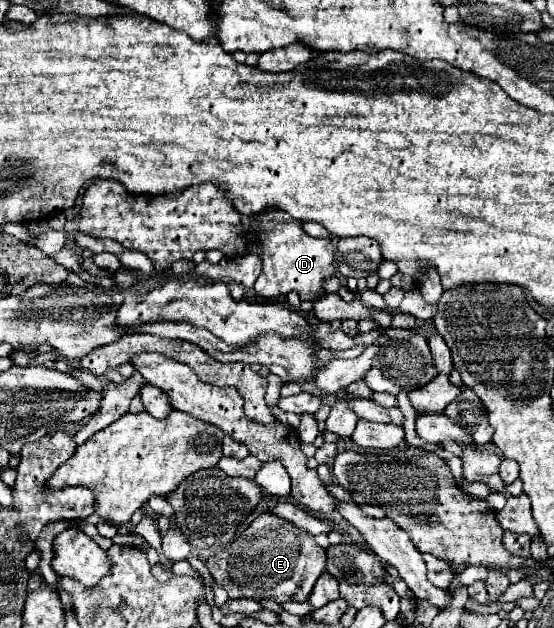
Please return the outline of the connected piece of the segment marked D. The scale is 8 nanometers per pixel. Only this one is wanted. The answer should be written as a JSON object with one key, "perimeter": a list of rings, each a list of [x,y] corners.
{"perimeter":[[[95,180],[83,194],[81,210],[79,210],[79,230],[95,236],[95,238],[111,238],[119,242],[127,250],[139,250],[147,254],[157,272],[163,272],[177,260],[191,260],[195,252],[209,252],[219,250],[227,258],[237,258],[243,254],[257,254],[263,260],[261,278],[257,278],[253,290],[261,298],[279,298],[295,290],[301,300],[317,300],[325,290],[323,284],[327,278],[335,276],[335,248],[331,240],[325,238],[313,238],[303,230],[303,224],[297,220],[291,220],[284,211],[269,209],[261,216],[243,216],[239,214],[233,204],[219,192],[219,188],[213,188],[213,184],[193,186],[185,192],[179,192],[175,196],[135,196],[125,190],[125,186],[117,180]]]}

